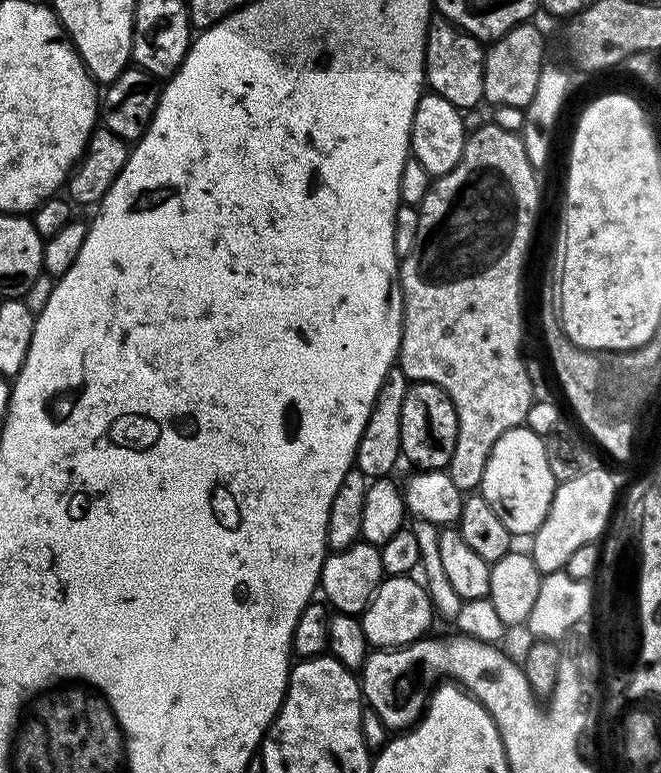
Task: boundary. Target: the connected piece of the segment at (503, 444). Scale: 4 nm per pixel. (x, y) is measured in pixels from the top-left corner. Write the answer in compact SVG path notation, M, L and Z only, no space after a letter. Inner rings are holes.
M521 426L506 430L506 434L494 442L478 492L486 498L486 502L490 502L494 514L502 518L502 526L506 526L513 537L528 538L538 530L538 526L542 526L556 493L557 483L546 458L544 437L527 426Z

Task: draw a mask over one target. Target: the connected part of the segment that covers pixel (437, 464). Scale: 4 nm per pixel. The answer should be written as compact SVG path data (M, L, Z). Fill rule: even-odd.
M409 383L406 399L402 401L402 438L400 451L405 461L409 460L420 470L447 469L454 458L454 446L458 438L458 414L452 400L437 384Z

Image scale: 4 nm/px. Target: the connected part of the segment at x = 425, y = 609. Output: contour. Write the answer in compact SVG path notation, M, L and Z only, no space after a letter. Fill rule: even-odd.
M412 574L406 576L385 575L383 582L372 596L372 601L368 603L366 610L360 616L360 625L373 649L404 648L408 644L413 644L415 640L423 640L429 635L428 627L432 624L432 618L434 619L432 600L428 596L425 585L419 579L416 581L414 577L415 575Z

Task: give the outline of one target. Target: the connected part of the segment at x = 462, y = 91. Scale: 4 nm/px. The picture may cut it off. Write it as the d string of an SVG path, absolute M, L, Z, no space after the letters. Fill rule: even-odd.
M443 18L429 23L428 37L424 43L424 78L427 87L455 108L467 110L484 100L482 74L484 73L485 45L466 32L461 32L455 24Z

